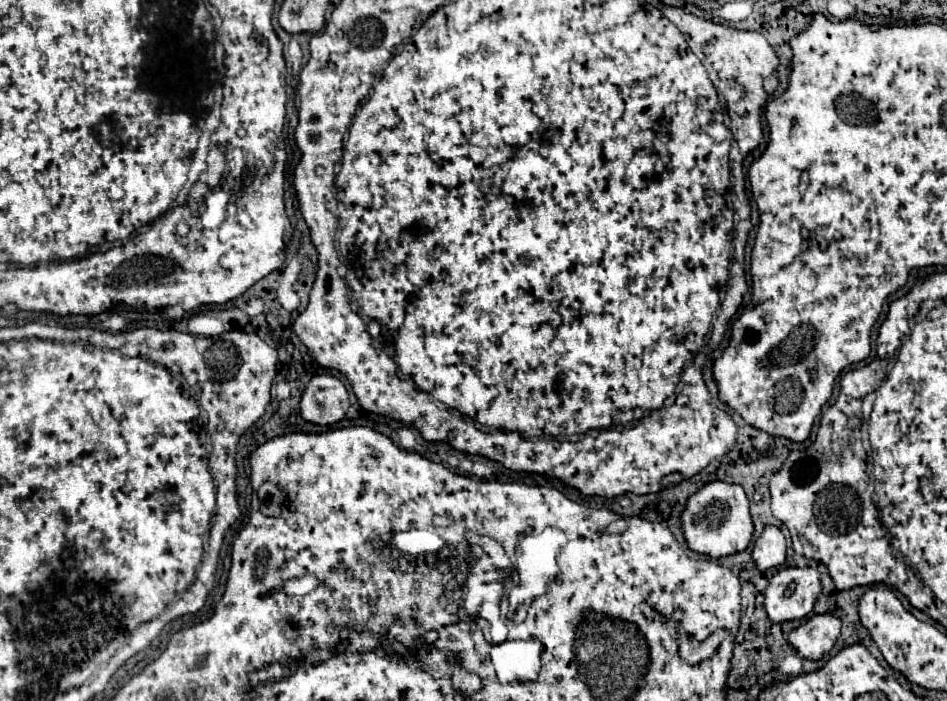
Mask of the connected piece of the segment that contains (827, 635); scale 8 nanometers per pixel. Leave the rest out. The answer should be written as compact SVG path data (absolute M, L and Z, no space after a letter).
M812 615L806 623L802 623L798 629L790 633L788 641L802 657L818 661L824 653L828 653L834 647L840 635L840 627L842 621L836 615Z

